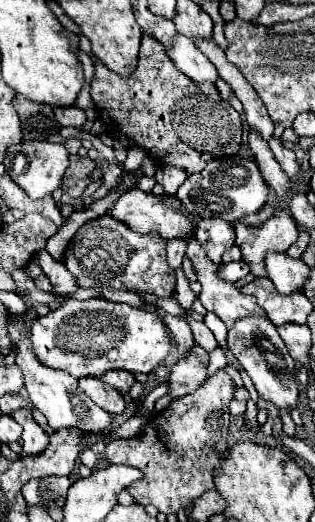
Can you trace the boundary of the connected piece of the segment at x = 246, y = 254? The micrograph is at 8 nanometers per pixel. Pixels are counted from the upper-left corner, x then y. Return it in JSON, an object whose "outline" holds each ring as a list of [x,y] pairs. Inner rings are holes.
{"outline":[[[275,212],[263,226],[245,226],[235,222],[235,244],[243,252],[243,260],[251,266],[249,274],[255,278],[267,278],[265,256],[267,252],[287,252],[299,238],[297,222],[287,212]]]}

